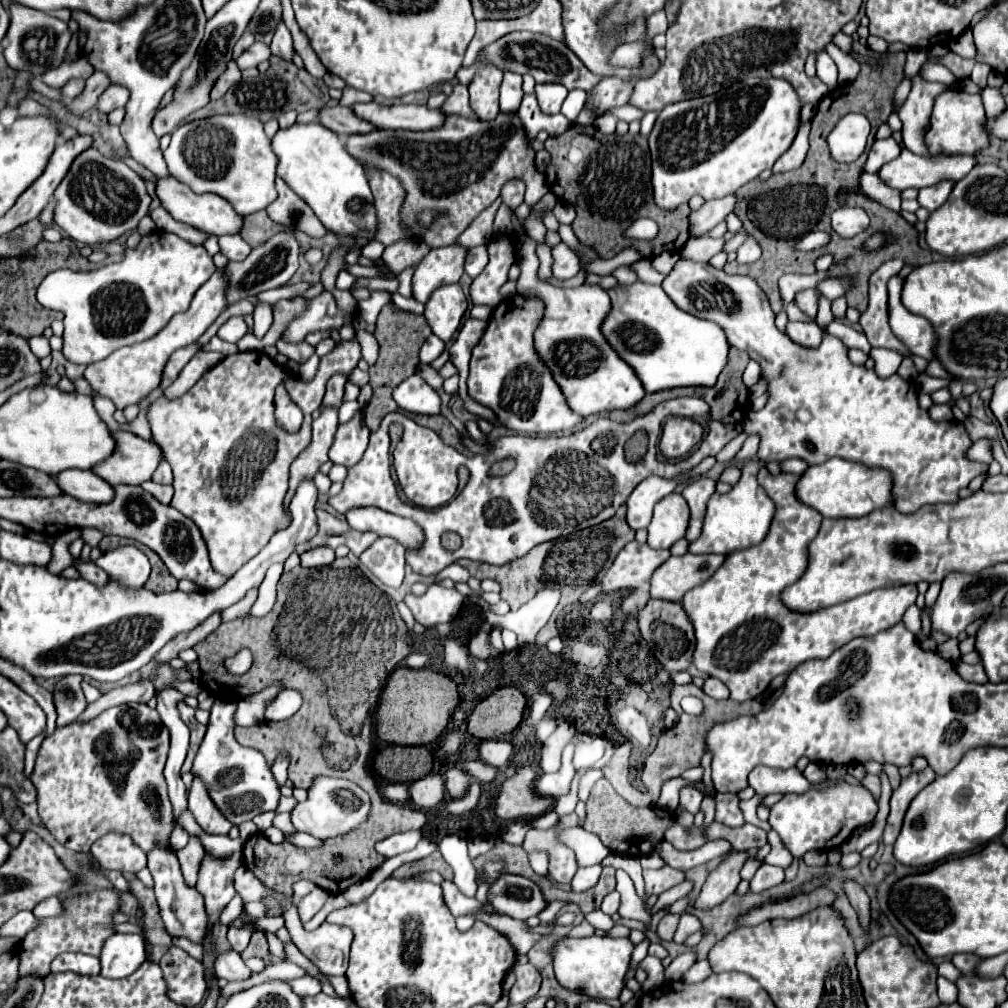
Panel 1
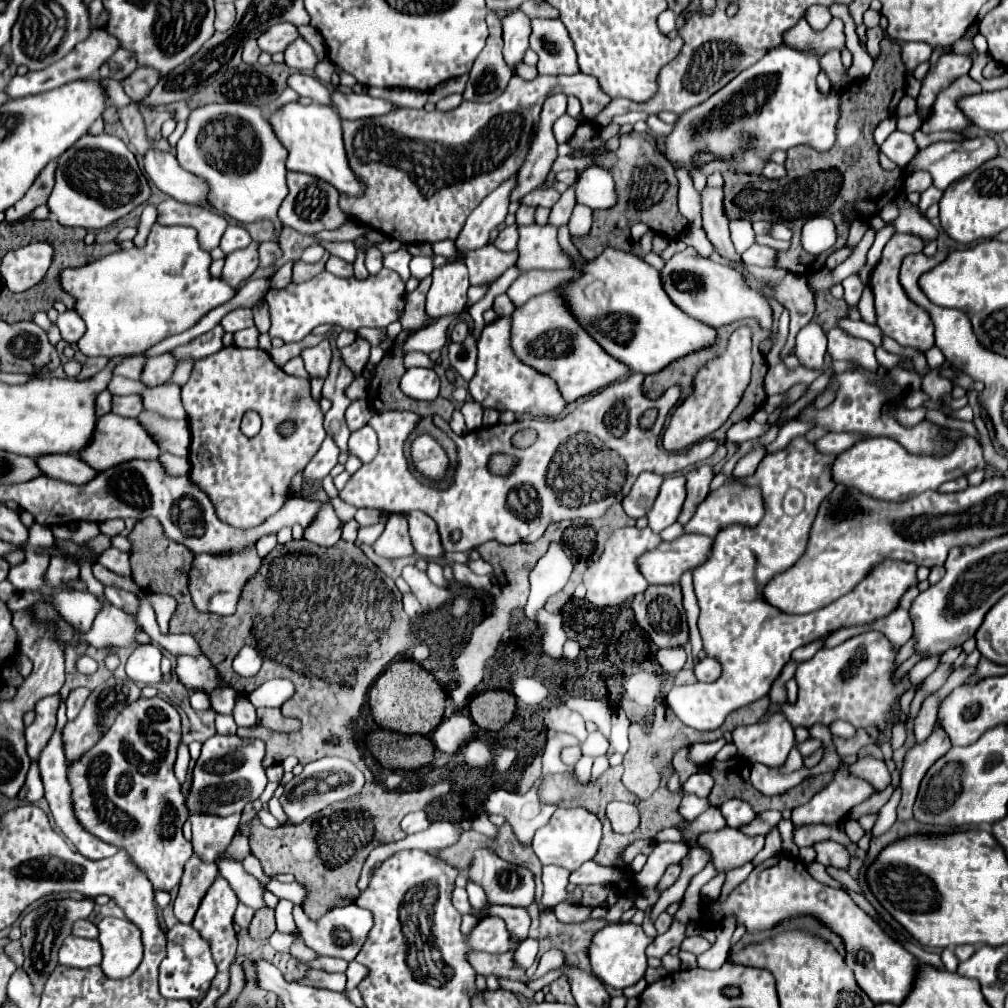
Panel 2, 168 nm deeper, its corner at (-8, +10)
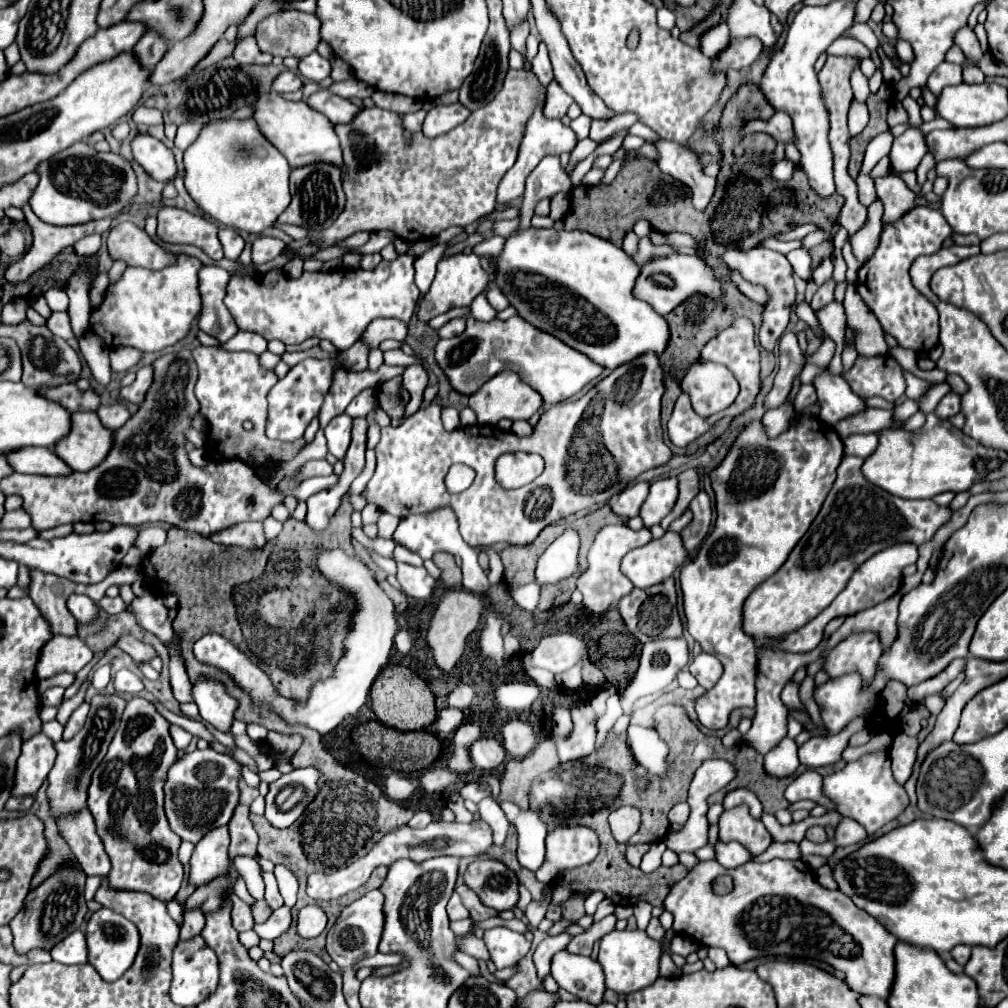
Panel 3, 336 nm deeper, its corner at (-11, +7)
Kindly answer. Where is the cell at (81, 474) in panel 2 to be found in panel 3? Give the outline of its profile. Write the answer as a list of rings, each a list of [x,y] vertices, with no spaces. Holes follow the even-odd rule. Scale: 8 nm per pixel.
[[[24,447],[24,451],[10,451],[8,463],[16,473],[36,473],[36,475],[68,475],[72,469],[54,455],[52,449]]]

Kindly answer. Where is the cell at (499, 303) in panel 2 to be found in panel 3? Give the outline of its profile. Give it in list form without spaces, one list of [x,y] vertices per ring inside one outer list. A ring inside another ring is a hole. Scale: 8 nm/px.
[[[494,285],[494,289],[488,289],[486,299],[488,299],[488,303],[490,303],[496,311],[502,311],[502,309],[506,309],[506,307],[508,307],[508,301],[506,301],[504,293],[502,293],[496,285]]]

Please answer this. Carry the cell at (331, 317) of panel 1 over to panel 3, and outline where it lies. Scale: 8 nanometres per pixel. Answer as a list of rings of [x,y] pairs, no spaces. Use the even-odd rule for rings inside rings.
[[[400,255],[394,261],[382,261],[372,271],[362,269],[336,269],[330,273],[308,273],[304,271],[300,277],[290,277],[284,269],[268,271],[260,277],[230,277],[226,287],[226,307],[230,307],[230,313],[238,325],[240,331],[252,331],[262,335],[266,341],[280,339],[286,345],[302,343],[310,337],[328,339],[338,351],[348,349],[354,345],[354,341],[360,339],[360,335],[366,331],[368,323],[376,317],[398,317],[402,321],[410,321],[414,315],[420,291],[414,283],[414,257],[412,255]]]

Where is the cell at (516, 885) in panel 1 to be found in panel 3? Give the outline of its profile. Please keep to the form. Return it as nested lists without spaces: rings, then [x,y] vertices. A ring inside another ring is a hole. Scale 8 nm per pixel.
[[[476,859],[464,873],[464,883],[486,907],[496,911],[512,909],[518,901],[518,877],[502,861]]]

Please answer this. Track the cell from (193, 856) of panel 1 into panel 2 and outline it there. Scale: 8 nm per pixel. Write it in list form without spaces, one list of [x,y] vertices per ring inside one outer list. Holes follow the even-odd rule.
[[[197,854],[189,858],[189,864],[185,864],[185,872],[179,882],[179,894],[175,898],[175,916],[179,922],[191,924],[201,898],[217,874],[219,872],[215,864],[205,864],[205,860],[201,860]]]

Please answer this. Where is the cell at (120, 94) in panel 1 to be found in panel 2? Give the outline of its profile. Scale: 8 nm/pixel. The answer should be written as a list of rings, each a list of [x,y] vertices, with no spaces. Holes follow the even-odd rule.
[[[137,68],[135,72],[131,72],[129,78],[121,80],[121,86],[125,94],[131,98],[131,102],[139,102],[151,92],[151,88],[157,82],[159,82],[159,74],[153,68]]]

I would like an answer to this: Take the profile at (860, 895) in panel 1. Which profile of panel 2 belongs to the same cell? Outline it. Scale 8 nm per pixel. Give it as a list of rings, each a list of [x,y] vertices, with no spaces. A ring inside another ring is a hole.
[[[825,840],[825,842],[817,842],[813,848],[817,852],[815,860],[821,862],[823,866],[835,866],[835,868],[841,868],[841,870],[849,868],[849,852],[843,844]]]

